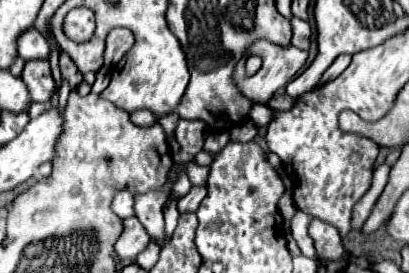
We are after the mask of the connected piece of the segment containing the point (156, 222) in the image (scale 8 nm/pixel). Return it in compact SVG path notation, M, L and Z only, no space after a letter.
M170 181L166 183L166 189L160 189L160 193L144 193L136 197L136 217L138 221L146 227L148 235L160 245L164 247L170 239L164 233L164 217L162 217L162 207L168 199L168 189L170 189Z

